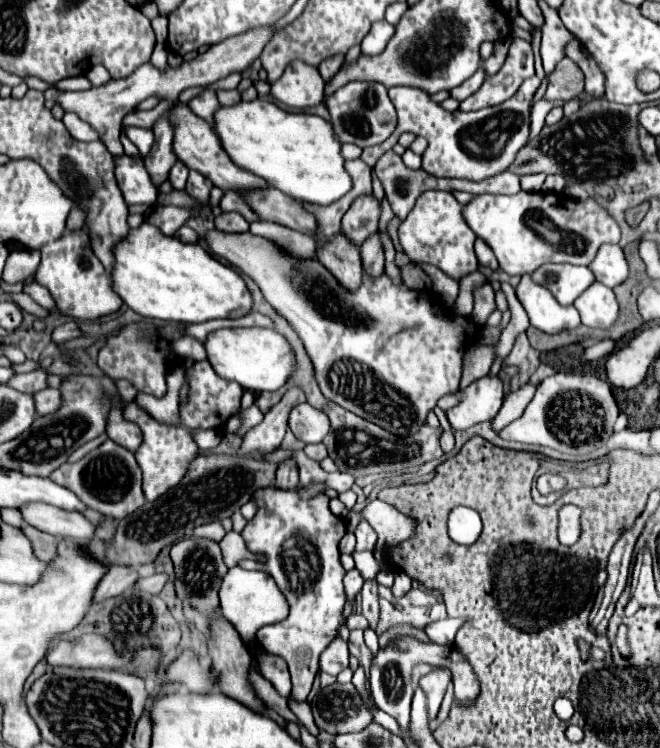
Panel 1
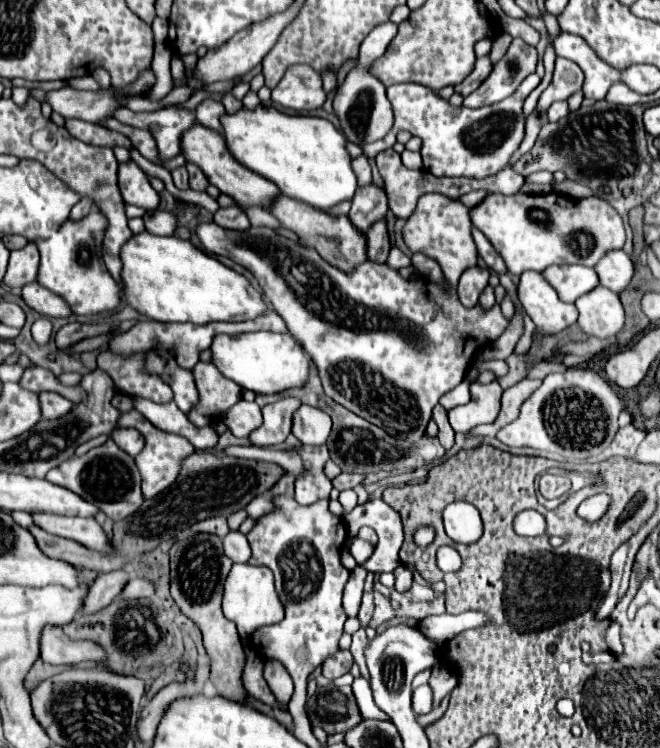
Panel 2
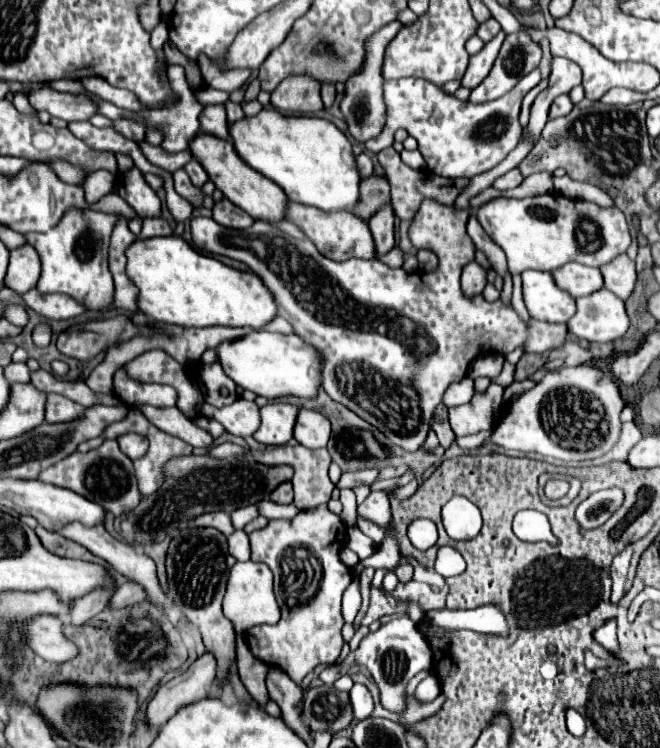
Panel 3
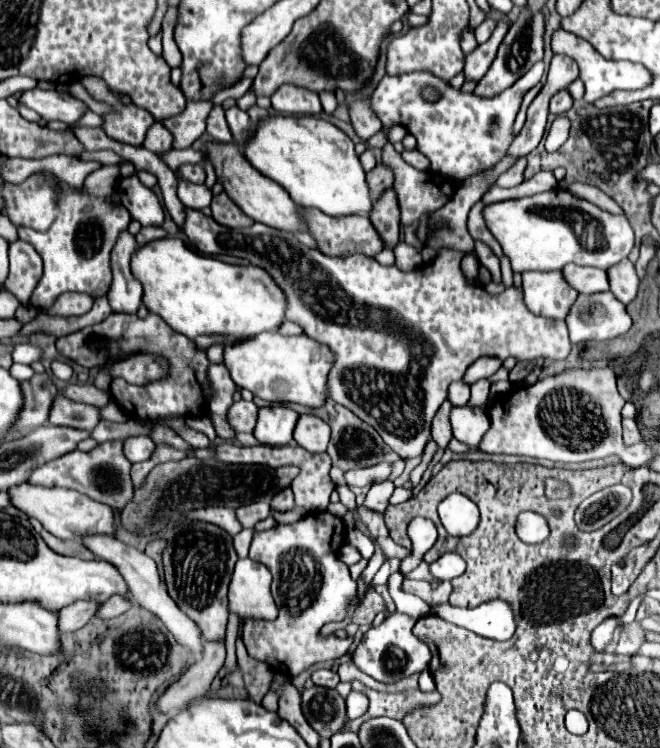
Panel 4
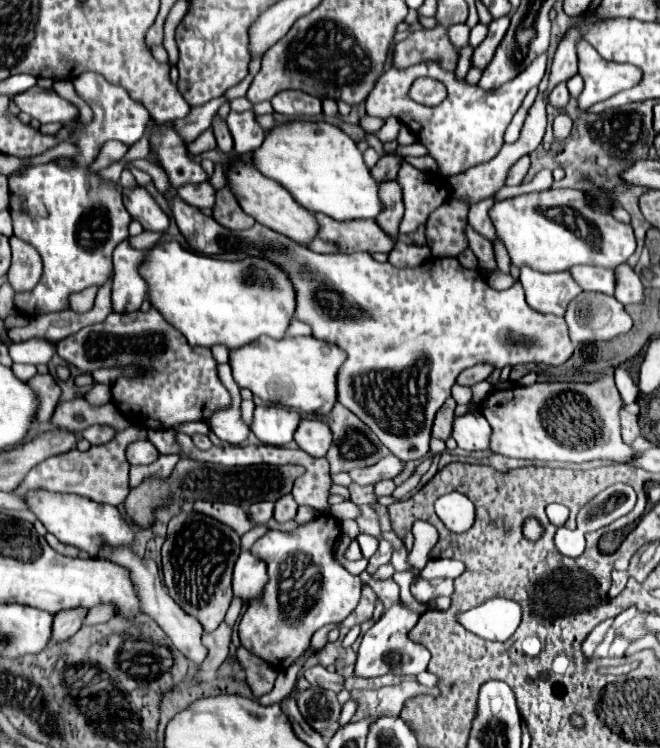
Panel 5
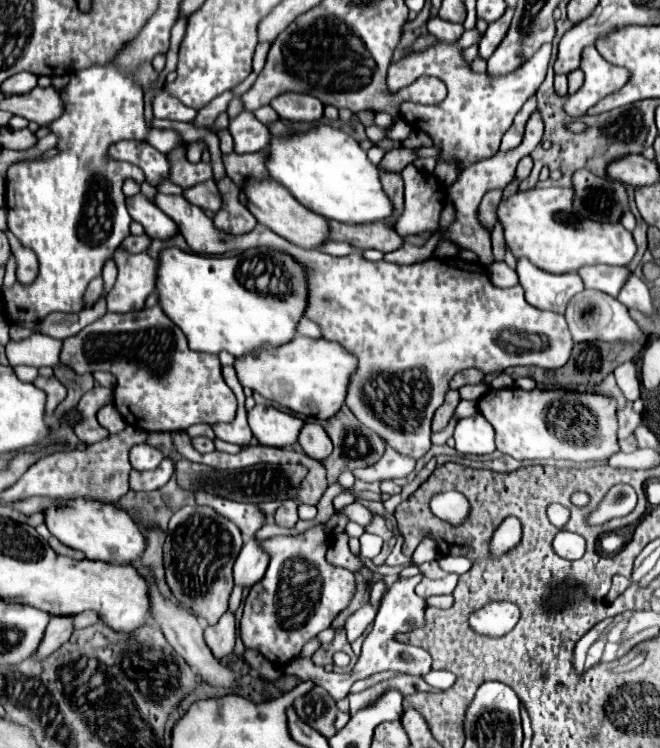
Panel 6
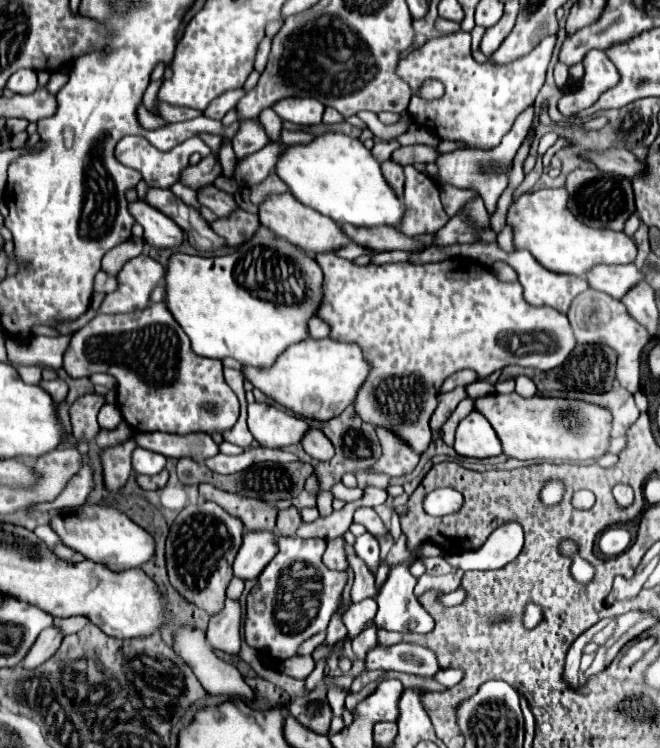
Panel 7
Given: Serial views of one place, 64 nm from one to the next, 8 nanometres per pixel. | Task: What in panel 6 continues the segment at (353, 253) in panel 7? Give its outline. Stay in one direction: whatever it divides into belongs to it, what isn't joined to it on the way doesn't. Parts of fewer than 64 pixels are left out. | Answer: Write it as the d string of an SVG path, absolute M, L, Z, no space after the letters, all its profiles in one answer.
M324 242L322 246L320 246L320 250L322 252L328 252L328 254L334 254L334 256L346 256L346 254L350 254L352 250L356 250L356 248L352 248L350 244L344 244L344 242Z

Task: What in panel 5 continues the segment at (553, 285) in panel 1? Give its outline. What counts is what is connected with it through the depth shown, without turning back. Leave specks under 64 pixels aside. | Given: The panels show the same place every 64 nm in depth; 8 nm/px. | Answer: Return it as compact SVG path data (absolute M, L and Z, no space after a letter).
M572 266L568 272L584 292L614 294L614 286L616 286L614 270L596 268L596 266Z

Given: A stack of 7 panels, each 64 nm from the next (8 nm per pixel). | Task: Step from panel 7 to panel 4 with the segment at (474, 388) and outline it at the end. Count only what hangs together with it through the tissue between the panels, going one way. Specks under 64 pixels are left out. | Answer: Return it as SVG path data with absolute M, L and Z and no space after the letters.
M452 382L448 388L448 400L454 406L464 406L470 400L470 386L466 382Z

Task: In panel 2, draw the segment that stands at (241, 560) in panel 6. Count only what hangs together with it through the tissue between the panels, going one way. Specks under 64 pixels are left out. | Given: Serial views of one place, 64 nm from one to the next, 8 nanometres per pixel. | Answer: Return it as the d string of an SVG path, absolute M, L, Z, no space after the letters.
M234 564L226 582L224 582L224 598L222 598L222 612L228 620L238 626L238 634L246 640L252 636L254 630L276 624L284 618L284 606L274 588L274 576L264 566L250 566L250 564Z

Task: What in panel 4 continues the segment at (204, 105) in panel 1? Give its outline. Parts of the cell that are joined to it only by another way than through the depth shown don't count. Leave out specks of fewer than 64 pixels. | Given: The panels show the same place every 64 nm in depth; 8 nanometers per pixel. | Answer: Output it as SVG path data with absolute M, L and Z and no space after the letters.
M214 106L206 118L206 134L218 142L234 142L232 132L226 124L224 118L224 108L222 106Z

